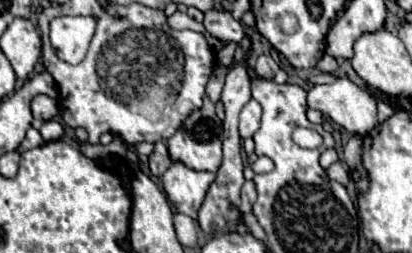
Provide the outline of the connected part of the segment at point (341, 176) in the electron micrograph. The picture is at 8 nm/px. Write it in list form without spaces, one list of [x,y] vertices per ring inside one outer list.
[[[339,162],[331,164],[325,172],[327,172],[327,176],[329,176],[331,180],[337,180],[337,182],[341,182],[341,184],[347,184],[347,182],[349,182],[349,174],[347,174],[347,170],[345,170]]]

